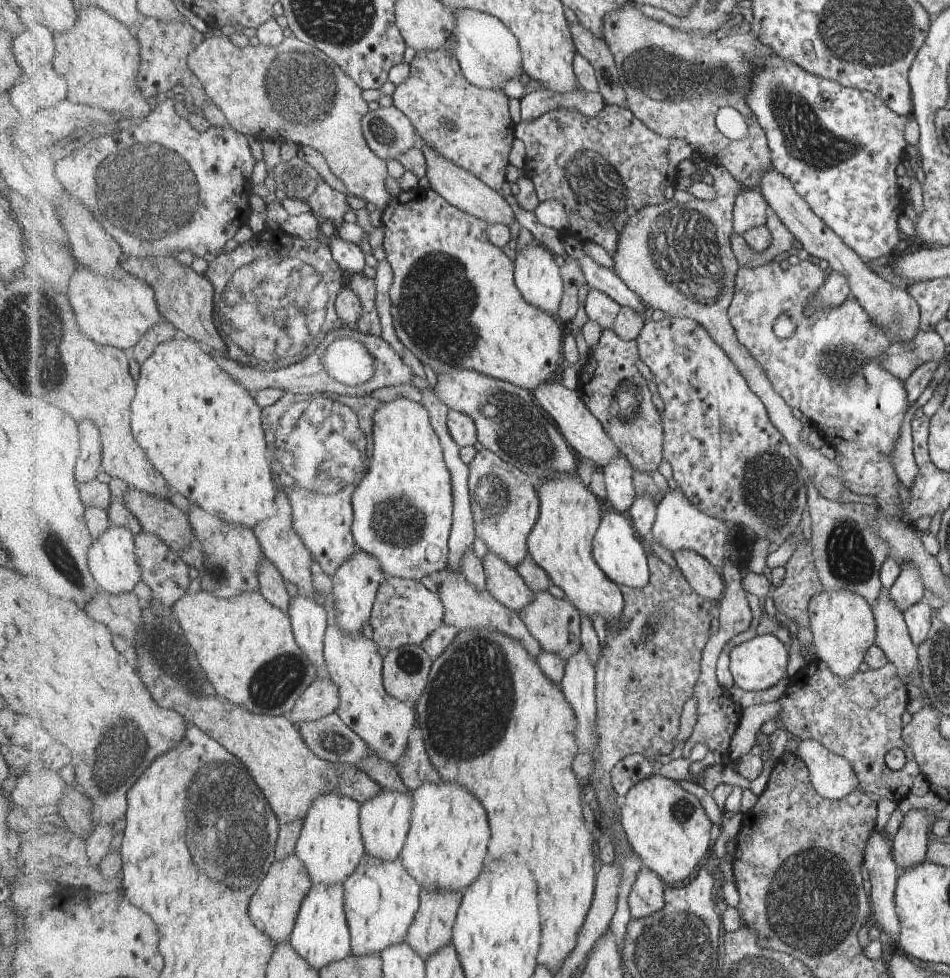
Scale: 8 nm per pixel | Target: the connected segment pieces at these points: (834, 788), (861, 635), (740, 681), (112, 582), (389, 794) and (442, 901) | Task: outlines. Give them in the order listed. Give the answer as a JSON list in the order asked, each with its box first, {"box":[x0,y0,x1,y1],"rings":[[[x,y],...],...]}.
[{"box":[797,740,861,800],"rings":[[[801,740],[797,754],[804,759],[812,784],[821,796],[841,800],[855,789],[861,788],[861,782],[851,762],[845,756],[829,750],[818,740]]]},{"box":[810,590,876,678],"rings":[[[824,590],[812,598],[810,604],[810,628],[814,634],[815,659],[827,663],[831,670],[840,677],[849,678],[859,672],[861,662],[865,660],[869,650],[873,646],[873,640],[876,640],[876,624],[873,624],[872,604],[861,594],[841,590]]]},{"box":[730,635,789,690],"rings":[[[759,635],[749,641],[737,645],[731,650],[730,671],[734,684],[742,690],[767,690],[773,688],[781,678],[786,677],[789,666],[789,650],[774,635]]]},{"box":[89,525,142,593],"rings":[[[114,525],[100,536],[95,538],[93,550],[89,550],[89,564],[95,572],[94,577],[100,588],[111,593],[131,592],[133,586],[141,580],[142,569],[135,554],[135,534],[125,526]]]},{"box":[360,789,414,861],"rings":[[[382,789],[377,797],[360,806],[360,828],[366,847],[366,853],[378,861],[395,861],[402,855],[412,830],[414,816],[414,794]]]},{"box":[408,889,461,961],"rings":[[[423,889],[420,911],[408,934],[409,946],[426,961],[453,943],[461,891]]]}]

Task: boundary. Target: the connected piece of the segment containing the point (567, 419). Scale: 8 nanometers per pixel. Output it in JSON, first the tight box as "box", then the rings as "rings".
{"box":[533,379,621,468],"rings":[[[551,379],[538,386],[533,393],[538,404],[552,416],[557,426],[560,427],[560,431],[564,434],[567,442],[570,443],[578,459],[587,458],[587,460],[593,460],[597,467],[603,468],[615,457],[621,455],[620,448],[606,433],[600,419],[593,414],[593,411],[588,407],[579,390],[570,390],[563,386],[563,384],[553,382]]]}

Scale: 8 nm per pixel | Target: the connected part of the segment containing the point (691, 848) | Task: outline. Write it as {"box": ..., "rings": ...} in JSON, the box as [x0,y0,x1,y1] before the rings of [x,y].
{"box":[621,772,713,886],"rings":[[[659,772],[641,779],[629,790],[622,801],[621,819],[636,856],[643,865],[659,874],[667,886],[685,884],[712,857],[713,822],[701,800]]]}

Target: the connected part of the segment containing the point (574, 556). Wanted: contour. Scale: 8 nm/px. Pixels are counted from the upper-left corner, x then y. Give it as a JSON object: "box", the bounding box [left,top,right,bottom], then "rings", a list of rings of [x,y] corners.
{"box":[528,472,625,628],"rings":[[[576,472],[561,473],[560,477],[550,476],[547,481],[536,483],[540,498],[540,517],[528,538],[532,557],[547,571],[553,583],[563,589],[565,596],[581,611],[581,616],[600,614],[605,620],[606,628],[618,626],[625,606],[623,587],[609,578],[594,557],[594,541],[605,514],[601,508],[604,500],[600,499],[589,485],[585,486]]]}

